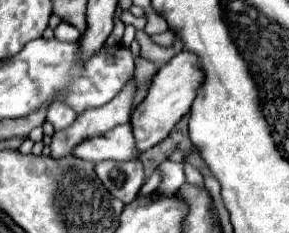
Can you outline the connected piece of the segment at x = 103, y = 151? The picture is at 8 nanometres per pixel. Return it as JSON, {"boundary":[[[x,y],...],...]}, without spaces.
{"boundary":[[[129,123],[111,129],[101,137],[93,137],[77,145],[75,155],[89,163],[97,161],[135,161],[141,157],[141,151],[135,147],[133,129]]]}

